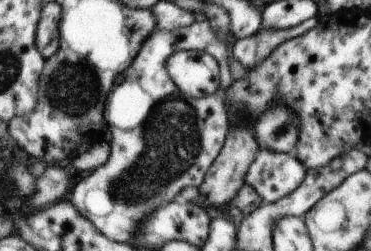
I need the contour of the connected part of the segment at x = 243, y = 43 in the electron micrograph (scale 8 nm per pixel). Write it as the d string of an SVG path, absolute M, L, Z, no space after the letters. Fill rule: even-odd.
M315 16L290 29L262 29L248 38L238 39L231 48L233 60L241 65L244 71L258 67L280 44L301 36L315 28L318 17Z

